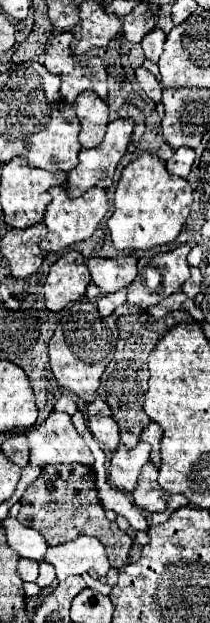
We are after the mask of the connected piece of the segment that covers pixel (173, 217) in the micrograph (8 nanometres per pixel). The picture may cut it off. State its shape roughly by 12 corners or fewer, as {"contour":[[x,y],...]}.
{"contour":[[159,157],[123,169],[107,221],[113,247],[175,241],[193,193]]}

